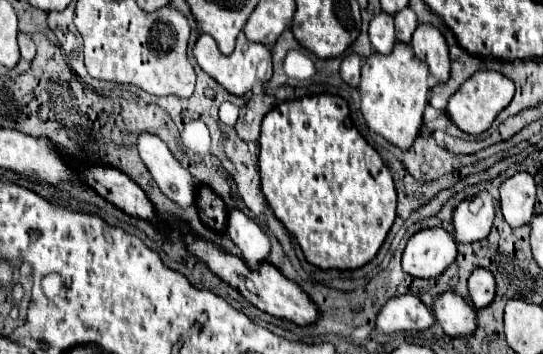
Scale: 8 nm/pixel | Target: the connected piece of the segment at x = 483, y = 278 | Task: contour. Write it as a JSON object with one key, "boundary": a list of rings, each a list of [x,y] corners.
{"boundary":[[[474,269],[474,273],[468,279],[468,289],[470,289],[470,301],[476,309],[486,307],[494,299],[494,277],[490,271],[484,269]]]}

